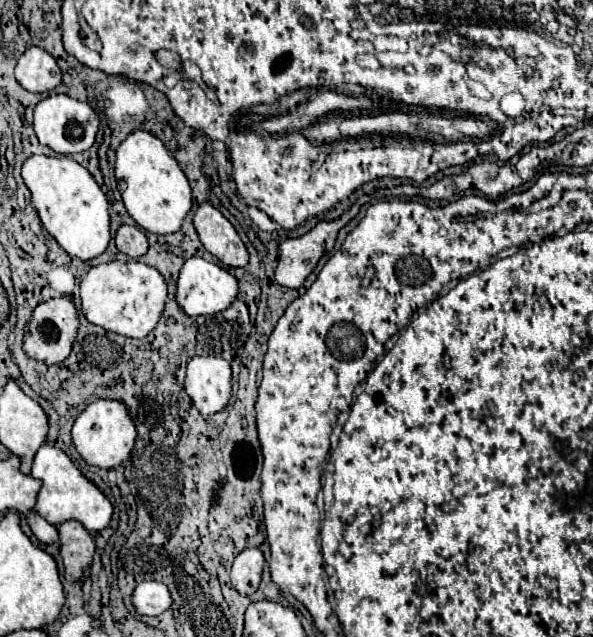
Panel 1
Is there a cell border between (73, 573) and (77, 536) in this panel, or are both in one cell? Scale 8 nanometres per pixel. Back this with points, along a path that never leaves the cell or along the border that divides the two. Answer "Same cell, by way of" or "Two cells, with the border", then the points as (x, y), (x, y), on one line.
Same cell, by way of (83, 553)

